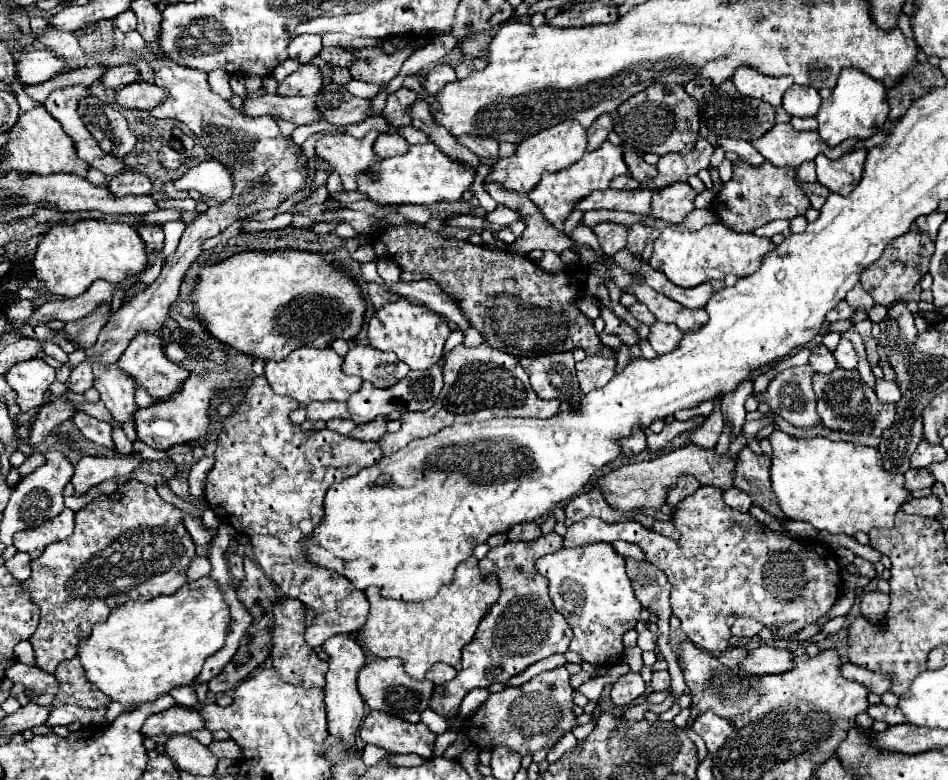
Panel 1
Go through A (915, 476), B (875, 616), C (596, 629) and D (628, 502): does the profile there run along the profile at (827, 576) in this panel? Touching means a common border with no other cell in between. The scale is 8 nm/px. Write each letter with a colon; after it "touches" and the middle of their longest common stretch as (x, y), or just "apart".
A: apart
B: apart
C: touches (588, 545)
D: touches (713, 486)

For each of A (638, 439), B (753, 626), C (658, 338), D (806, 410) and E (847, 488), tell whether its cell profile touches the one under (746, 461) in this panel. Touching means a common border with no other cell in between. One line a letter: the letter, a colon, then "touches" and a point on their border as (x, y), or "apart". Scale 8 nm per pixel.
A: apart
B: apart
C: apart
D: apart
E: touches (774, 492)

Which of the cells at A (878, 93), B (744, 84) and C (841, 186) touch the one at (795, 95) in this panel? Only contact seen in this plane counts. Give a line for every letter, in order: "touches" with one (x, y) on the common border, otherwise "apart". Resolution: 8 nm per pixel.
A: touches (818, 109)
B: touches (784, 92)
C: apart

